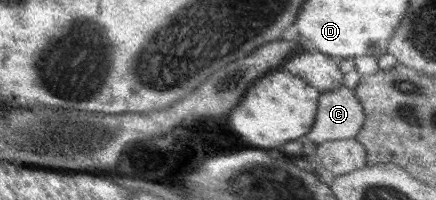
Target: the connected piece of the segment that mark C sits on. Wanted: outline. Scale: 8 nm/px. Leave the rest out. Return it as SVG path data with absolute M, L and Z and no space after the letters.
M342 86L319 97L317 116L306 134L311 142L351 140L359 134L365 115L354 91Z

